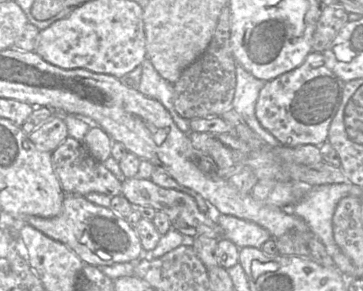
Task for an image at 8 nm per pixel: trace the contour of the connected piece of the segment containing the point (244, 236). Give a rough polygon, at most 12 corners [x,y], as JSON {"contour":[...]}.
{"contour":[[232,215],[216,223],[239,249],[260,249],[272,238],[265,228]]}

